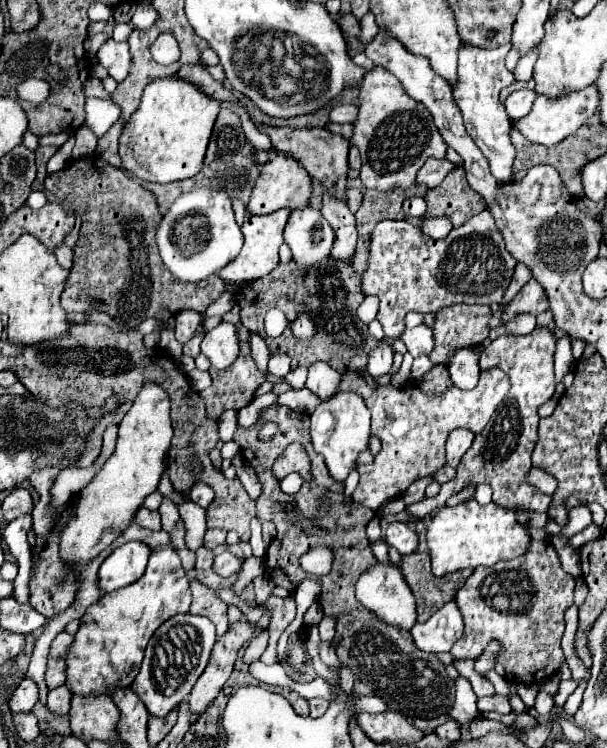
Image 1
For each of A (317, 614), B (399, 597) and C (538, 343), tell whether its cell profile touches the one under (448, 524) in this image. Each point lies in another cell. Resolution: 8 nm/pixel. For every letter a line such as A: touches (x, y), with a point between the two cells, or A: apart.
A: apart
B: apart
C: touches (503, 506)

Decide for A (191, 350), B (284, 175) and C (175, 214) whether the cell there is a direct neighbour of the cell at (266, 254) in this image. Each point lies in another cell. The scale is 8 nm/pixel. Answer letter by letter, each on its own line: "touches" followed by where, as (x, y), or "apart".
A: apart
B: touches (270, 213)
C: touches (237, 254)

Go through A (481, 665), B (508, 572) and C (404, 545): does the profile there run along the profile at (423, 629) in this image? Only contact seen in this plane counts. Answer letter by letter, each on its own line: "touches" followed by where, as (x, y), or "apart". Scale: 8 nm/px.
A: apart
B: touches (463, 622)
C: apart

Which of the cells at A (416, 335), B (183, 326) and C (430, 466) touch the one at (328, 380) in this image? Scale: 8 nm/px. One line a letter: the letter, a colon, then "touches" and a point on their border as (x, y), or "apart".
A: apart
B: apart
C: touches (339, 382)

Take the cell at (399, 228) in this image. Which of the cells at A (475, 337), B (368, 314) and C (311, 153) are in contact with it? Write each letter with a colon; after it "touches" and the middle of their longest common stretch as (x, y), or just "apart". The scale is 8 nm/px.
A: touches (462, 302)
B: touches (378, 303)
C: apart

